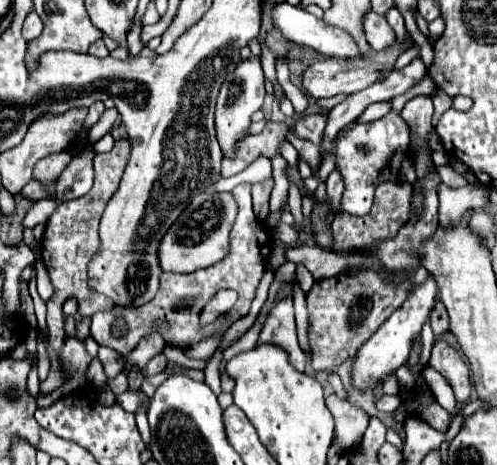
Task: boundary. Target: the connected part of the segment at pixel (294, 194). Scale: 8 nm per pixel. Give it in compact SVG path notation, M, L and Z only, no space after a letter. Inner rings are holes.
M294 183L290 184L289 187L289 196L287 207L290 207L291 212L293 213L295 224L300 226L305 221L304 216L301 211L301 203L302 203L302 196L300 195L300 191Z

